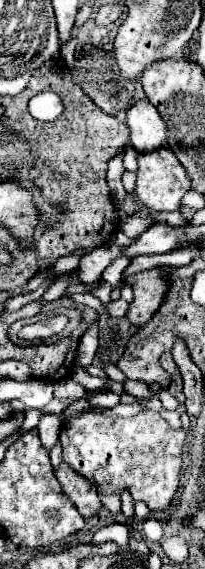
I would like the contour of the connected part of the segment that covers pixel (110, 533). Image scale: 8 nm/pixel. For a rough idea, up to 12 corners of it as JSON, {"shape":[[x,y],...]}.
{"shape":[[115,522],[100,528],[93,544],[107,540],[124,547],[129,544],[129,528]]}

